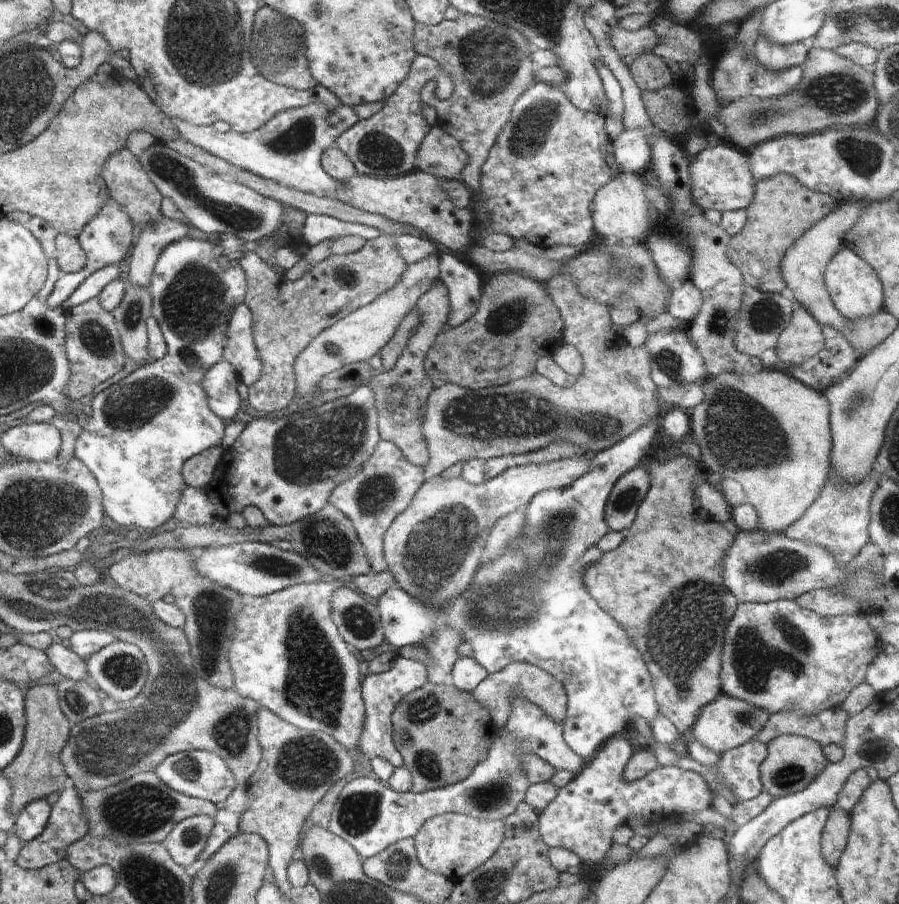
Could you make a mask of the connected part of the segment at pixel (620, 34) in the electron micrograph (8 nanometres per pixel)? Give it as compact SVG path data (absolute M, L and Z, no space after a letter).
M618 24L611 28L609 36L610 44L621 58L626 56L636 58L646 51L653 52L653 46L659 41L659 36L648 26L631 31Z

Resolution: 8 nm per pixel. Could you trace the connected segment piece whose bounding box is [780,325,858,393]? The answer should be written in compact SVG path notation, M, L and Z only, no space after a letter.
M824 325L822 332L825 338L823 347L812 358L799 365L780 366L783 372L819 393L848 376L858 360L857 352L838 329Z

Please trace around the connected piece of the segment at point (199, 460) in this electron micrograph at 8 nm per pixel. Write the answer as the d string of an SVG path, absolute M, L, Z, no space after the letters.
M217 444L212 449L189 458L182 465L181 472L187 486L203 489L213 480L213 474L220 464L223 454L222 445Z

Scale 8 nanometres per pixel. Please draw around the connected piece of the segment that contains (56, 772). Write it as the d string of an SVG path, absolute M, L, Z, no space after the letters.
M56 685L30 686L24 692L30 694L25 698L25 710L30 710L30 738L26 738L26 750L22 750L22 758L10 766L10 770L1 770L2 776L12 783L12 798L8 810L12 810L13 818L31 802L45 799L52 792L62 792L69 785L69 775L61 762L60 754L69 740L70 720L61 710Z

